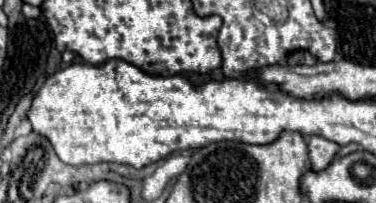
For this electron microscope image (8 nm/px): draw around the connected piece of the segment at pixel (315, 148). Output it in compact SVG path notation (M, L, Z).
M311 135L307 139L307 143L309 143L309 167L313 171L325 169L333 161L333 157L337 155L337 151L339 151L337 143L327 141L327 139L319 137L319 135Z

